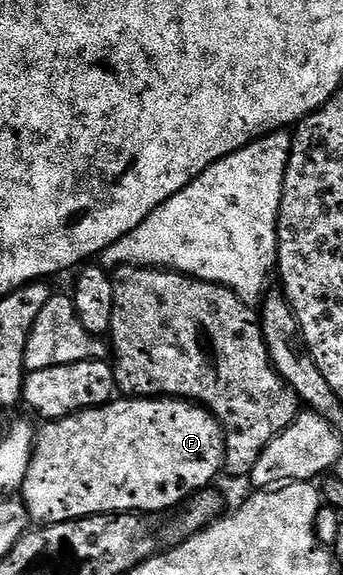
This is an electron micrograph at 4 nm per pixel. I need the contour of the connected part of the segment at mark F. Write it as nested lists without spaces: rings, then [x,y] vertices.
[[[165,396],[123,397],[92,410],[79,410],[67,418],[47,421],[42,427],[39,425],[34,452],[20,485],[20,498],[27,515],[33,521],[35,518],[38,524],[119,512],[141,512],[151,516],[161,510],[173,511],[196,492],[207,489],[213,483],[210,481],[223,473],[225,459],[226,440],[222,436],[222,425],[205,406]]]

